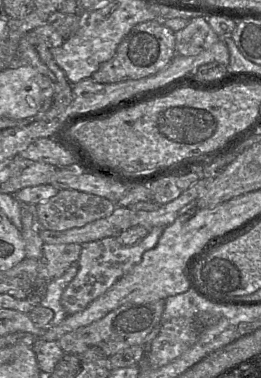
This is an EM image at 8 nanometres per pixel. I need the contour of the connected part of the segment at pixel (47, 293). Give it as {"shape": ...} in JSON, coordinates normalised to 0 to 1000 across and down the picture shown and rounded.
{"shape":[[[299,698],[268,701],[238,730],[188,743],[153,770],[153,802],[146,807],[188,815],[207,828],[192,865],[222,860],[257,836],[234,804],[234,783],[295,720]]]}

